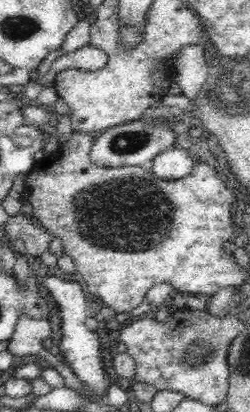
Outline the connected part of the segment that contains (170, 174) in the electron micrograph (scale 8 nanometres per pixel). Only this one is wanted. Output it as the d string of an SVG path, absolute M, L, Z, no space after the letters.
M172 146L160 152L151 162L149 168L152 174L160 180L180 180L189 176L194 167L193 153Z

